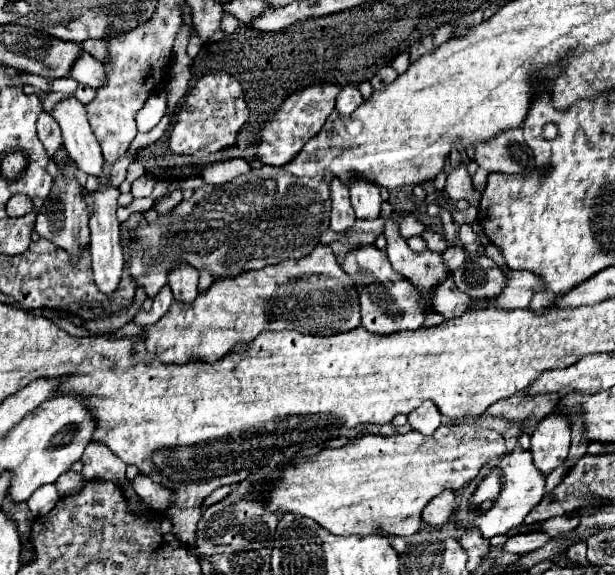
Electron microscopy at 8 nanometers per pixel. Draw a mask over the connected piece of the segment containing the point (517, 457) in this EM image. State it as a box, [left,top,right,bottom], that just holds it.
[453,446,545,538]

